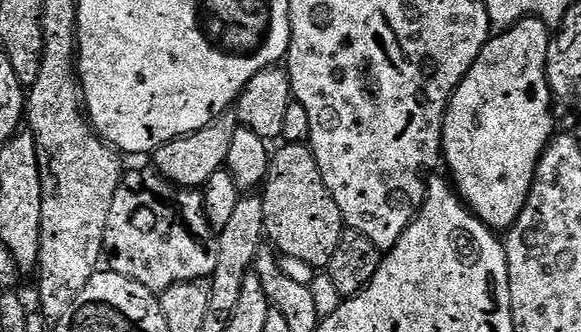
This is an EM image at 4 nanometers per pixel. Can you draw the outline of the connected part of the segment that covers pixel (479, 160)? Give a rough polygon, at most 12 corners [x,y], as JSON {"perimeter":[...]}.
{"perimeter":[[552,31],[488,38],[447,103],[459,197],[510,230],[557,130]]}

